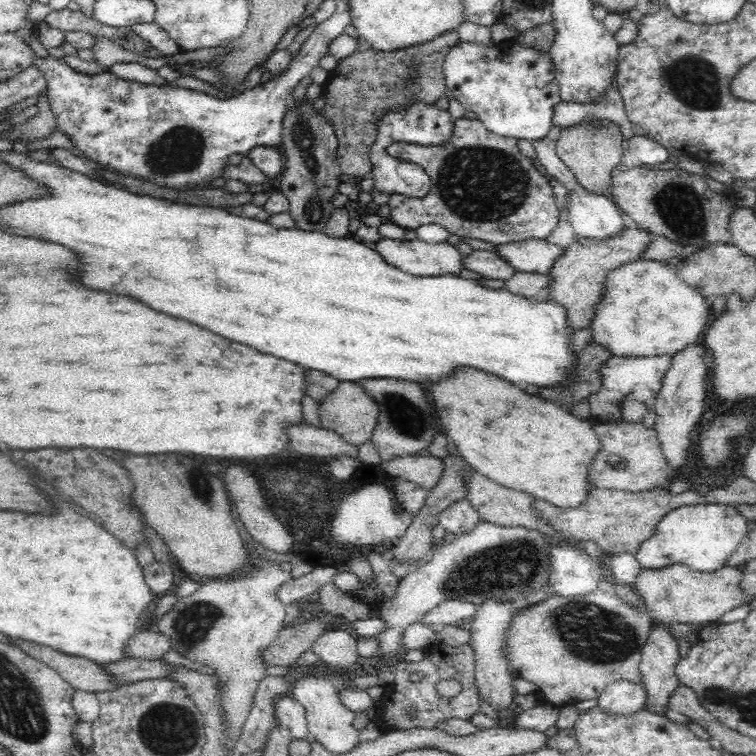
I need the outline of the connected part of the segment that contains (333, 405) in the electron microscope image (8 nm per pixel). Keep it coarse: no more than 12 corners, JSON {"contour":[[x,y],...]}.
{"contour":[[339,382],[317,400],[320,427],[354,447],[369,441],[377,406]]}

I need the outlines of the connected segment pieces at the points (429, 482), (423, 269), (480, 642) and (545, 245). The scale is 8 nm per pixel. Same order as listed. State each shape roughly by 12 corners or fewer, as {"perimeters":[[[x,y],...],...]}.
{"perimeters":[[[407,455],[379,468],[429,492],[445,467],[431,455]],[[381,238],[374,249],[411,275],[454,275],[464,258],[446,242]],[[482,601],[470,620],[475,685],[486,703],[511,709],[505,655],[510,601]],[[522,240],[494,250],[516,272],[548,274],[563,249]]]}

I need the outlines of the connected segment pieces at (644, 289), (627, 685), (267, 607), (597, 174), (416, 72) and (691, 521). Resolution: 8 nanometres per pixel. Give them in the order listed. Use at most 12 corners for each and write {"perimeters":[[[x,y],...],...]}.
{"perimeters":[[[668,264],[604,280],[589,324],[610,356],[672,358],[708,301]],[[626,680],[605,686],[596,707],[614,715],[645,707],[645,687]],[[274,562],[151,622],[212,670],[228,749],[284,628]],[[581,121],[555,142],[576,184],[592,196],[611,188],[622,162],[612,122]],[[452,30],[386,52],[355,39],[322,86],[336,162],[360,181],[386,111],[449,96]],[[732,505],[678,506],[635,550],[642,569],[725,566],[750,523]]]}

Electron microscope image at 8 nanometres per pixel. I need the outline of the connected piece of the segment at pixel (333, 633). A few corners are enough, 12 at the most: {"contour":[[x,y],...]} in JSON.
{"contour":[[332,627],[311,650],[320,661],[344,672],[357,661],[356,640],[348,628]]}

